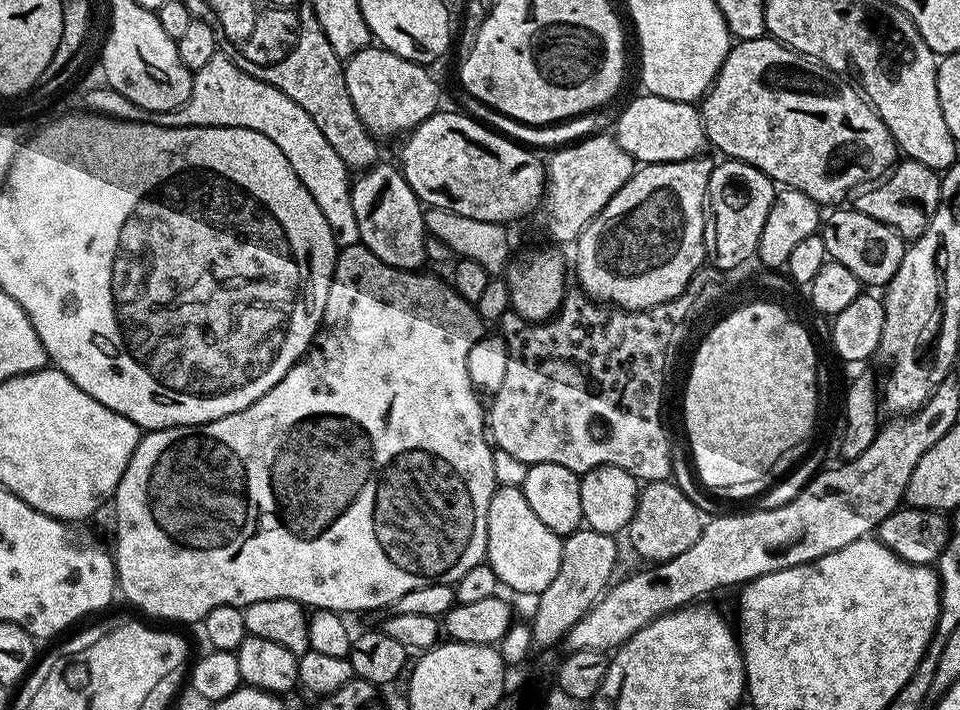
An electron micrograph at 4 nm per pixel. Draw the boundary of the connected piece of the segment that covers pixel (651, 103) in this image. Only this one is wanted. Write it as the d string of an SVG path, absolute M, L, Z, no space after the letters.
M640 94L620 112L614 129L616 140L630 154L632 159L645 164L673 164L683 160L695 160L705 155L704 148L709 147L708 135L704 132L704 123L700 109L687 100L671 100L651 94Z

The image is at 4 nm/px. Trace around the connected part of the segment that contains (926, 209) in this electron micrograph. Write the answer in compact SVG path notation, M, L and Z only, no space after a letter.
M901 159L879 182L855 193L854 207L856 211L870 214L870 218L890 226L905 242L911 242L926 230L931 216L942 204L941 177L941 173L930 166L922 166L922 162Z

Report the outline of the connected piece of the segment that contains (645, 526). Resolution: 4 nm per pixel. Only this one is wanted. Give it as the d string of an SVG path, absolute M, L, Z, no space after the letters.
M671 479L653 480L645 483L636 500L636 509L630 518L626 529L626 537L632 543L632 548L652 564L661 564L664 560L678 558L678 554L690 550L694 542L698 542L700 532L705 526L705 521L700 520L700 512L696 504L679 488L672 484Z

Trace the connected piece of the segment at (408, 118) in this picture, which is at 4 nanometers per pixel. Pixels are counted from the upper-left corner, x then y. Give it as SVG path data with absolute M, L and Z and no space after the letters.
M369 46L358 54L347 57L344 64L346 90L350 90L350 102L358 110L358 118L368 132L382 139L412 131L441 107L440 88L423 64L394 54L389 48Z

